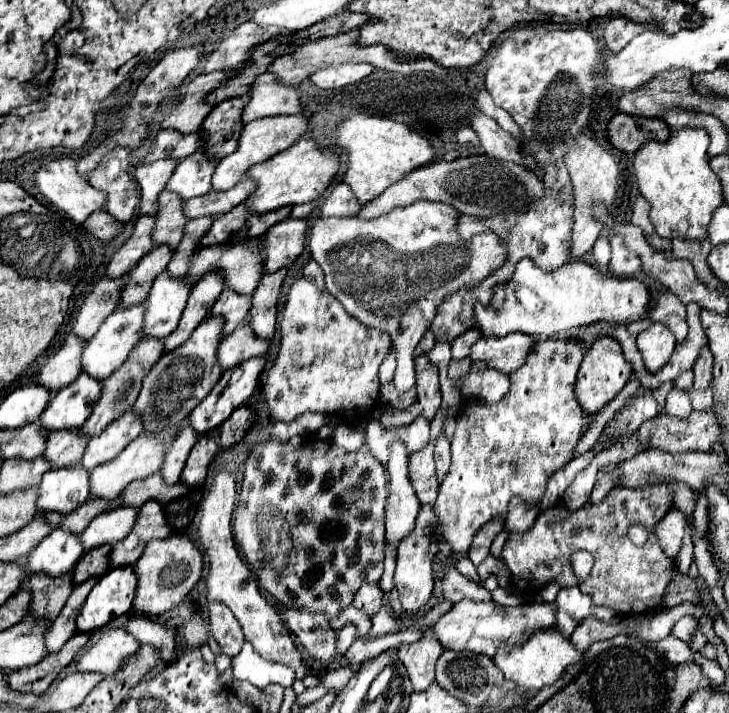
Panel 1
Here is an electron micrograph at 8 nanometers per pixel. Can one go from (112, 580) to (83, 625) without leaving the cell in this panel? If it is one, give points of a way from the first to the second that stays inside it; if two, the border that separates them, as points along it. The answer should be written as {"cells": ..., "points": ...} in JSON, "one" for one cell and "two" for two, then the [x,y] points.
{"cells":"one","points":[[86,614],[86,624]]}

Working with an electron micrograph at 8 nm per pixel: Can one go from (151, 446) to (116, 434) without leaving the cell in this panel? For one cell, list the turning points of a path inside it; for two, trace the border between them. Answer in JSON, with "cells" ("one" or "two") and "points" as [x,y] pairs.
{"cells":"two","points":[[90,472],[95,467],[115,459],[142,432]]}

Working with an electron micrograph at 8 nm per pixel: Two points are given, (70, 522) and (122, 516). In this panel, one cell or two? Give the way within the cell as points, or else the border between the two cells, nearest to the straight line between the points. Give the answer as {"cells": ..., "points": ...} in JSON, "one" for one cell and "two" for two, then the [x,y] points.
{"cells":"two","points":[[79,536],[97,515],[121,506]]}

